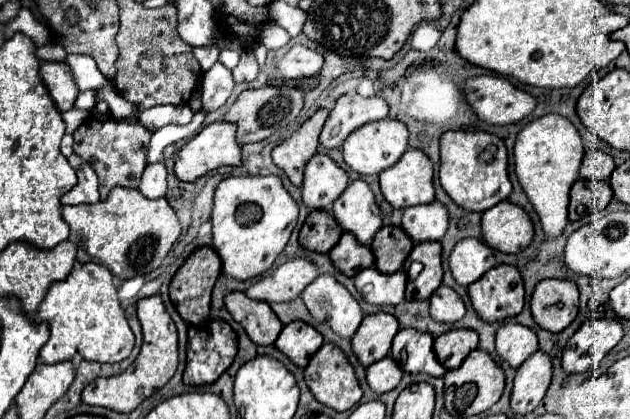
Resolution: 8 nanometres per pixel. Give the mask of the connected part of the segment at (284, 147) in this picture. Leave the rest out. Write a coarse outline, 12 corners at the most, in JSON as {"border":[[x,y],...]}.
{"border":[[319,109],[273,149],[275,165],[301,187],[317,153],[327,109]]}

